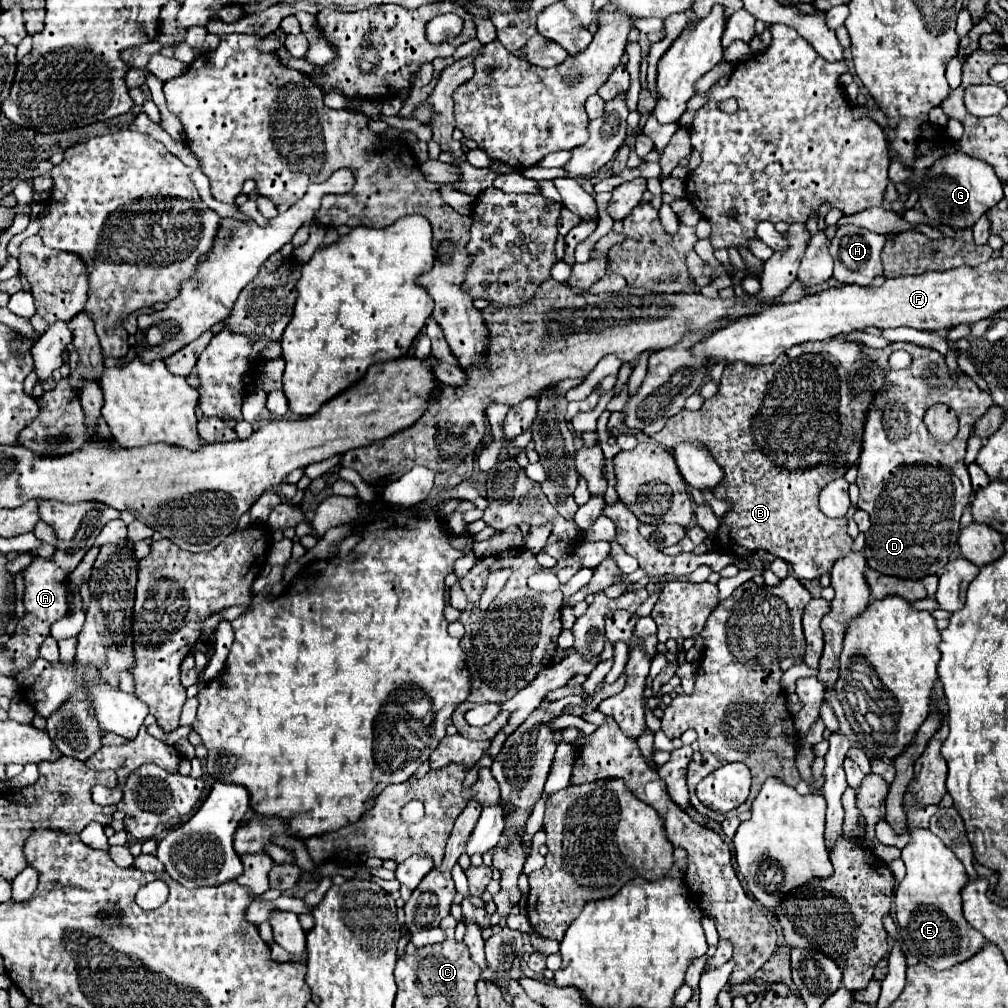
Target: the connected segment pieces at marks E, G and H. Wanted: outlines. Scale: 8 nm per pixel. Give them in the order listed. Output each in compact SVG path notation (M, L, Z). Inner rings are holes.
M909 829L909 833L911 843L901 855L907 875L895 891L899 935L909 953L929 967L943 971L971 959L971 955L987 945L987 939L965 921L961 911L959 891L963 891L969 879L963 863L929 829Z
M953 153L949 157L939 159L931 167L929 177L923 181L919 189L919 203L921 203L921 209L927 213L927 217L939 219L945 225L951 225L957 229L973 227L977 219L985 215L987 209L995 207L1001 199L1003 199L1003 185L995 175L993 167L965 153Z
M845 225L839 227L833 241L831 241L831 257L835 261L835 271L833 271L833 279L839 283L855 283L855 285L871 285L871 281L883 273L883 265L881 265L881 251L883 251L883 243L885 243L885 235L855 227L855 225Z

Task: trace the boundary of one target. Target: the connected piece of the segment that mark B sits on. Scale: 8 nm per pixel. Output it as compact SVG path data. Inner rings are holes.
M835 337L835 339L827 339L827 341L805 341L805 343L799 343L799 345L791 347L791 355L783 353L775 363L771 363L767 367L747 367L747 363L731 363L723 371L721 387L719 387L715 397L707 399L703 403L703 407L699 411L695 411L695 413L683 411L679 415L670 417L661 433L651 435L651 439L661 443L667 449L673 449L679 441L703 443L709 449L709 453L713 455L713 459L723 467L725 479L713 493L715 493L717 499L731 501L733 509L725 517L721 517L721 525L719 525L719 531L717 531L717 547L715 547L717 551L729 553L733 557L741 557L743 559L743 557L749 557L749 555L757 553L759 549L765 549L771 555L785 559L793 567L793 571L797 573L799 579L817 579L823 573L831 571L835 559L841 559L843 555L847 555L853 549L853 539L847 535L847 517L839 519L825 517L821 513L821 509L819 509L817 499L819 499L819 491L827 483L831 483L831 479L843 477L847 473L847 469L857 463L859 451L863 449L863 445L861 445L863 443L863 423L867 421L867 411L871 409L871 399L873 399L875 391L881 391L885 387L883 369L879 365L871 363L871 359L867 359L867 355L863 355L863 351L861 351L863 347L865 347L865 343L861 343L861 341Z

